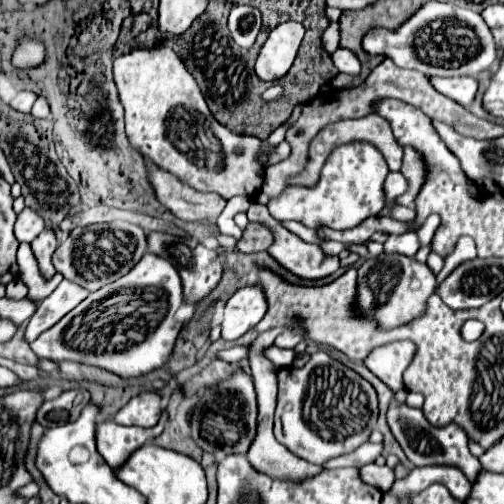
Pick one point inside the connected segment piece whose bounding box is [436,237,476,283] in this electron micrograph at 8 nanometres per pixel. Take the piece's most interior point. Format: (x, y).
(465, 250)

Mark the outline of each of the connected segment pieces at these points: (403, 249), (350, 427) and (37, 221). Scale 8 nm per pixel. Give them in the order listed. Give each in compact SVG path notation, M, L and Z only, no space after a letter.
M404 233L404 235L388 235L386 243L384 243L384 251L386 253L402 253L408 257L414 257L414 253L418 251L418 237L416 233Z
M324 351L312 353L300 369L278 369L278 401L274 435L294 455L324 465L328 459L346 455L368 441L378 421L376 389L356 371L332 359Z
M24 207L24 211L20 211L16 225L14 225L14 233L18 241L24 243L32 243L32 239L44 229L44 219L36 213L30 211L30 207Z

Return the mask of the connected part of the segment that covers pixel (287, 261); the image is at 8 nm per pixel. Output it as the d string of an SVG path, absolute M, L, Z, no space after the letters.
M252 203L250 209L246 211L246 215L248 215L248 221L264 223L264 225L268 225L268 227L274 231L274 243L268 247L268 253L270 253L282 267L286 267L288 271L292 271L294 275L298 275L298 277L302 277L302 279L322 279L322 277L326 277L326 275L332 275L332 273L340 267L340 257L338 257L338 255L326 255L320 245L306 243L306 241L302 241L296 233L290 233L288 229L284 229L280 223L276 223L276 221L270 217L266 205Z

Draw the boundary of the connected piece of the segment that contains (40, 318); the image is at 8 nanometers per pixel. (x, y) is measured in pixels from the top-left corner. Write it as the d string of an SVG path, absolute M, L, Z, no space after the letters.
M64 279L54 289L52 295L48 295L44 301L40 301L36 313L28 321L26 341L34 341L40 333L44 333L52 325L56 325L68 311L72 311L80 301L84 301L88 297L88 293L90 291L86 291L84 287Z

